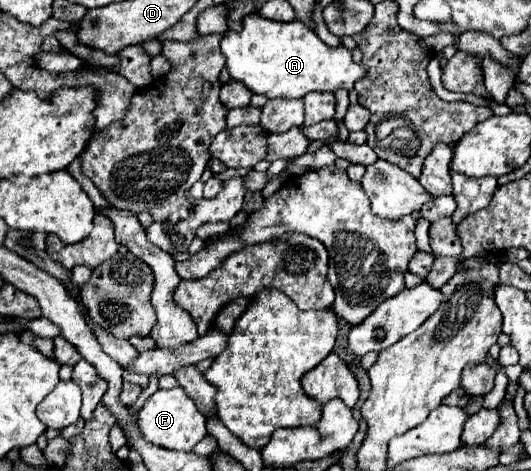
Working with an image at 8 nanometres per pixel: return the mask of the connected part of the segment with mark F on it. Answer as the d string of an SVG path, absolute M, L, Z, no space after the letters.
M180 386L172 388L172 390L154 392L146 400L146 404L140 408L138 416L140 416L140 430L142 430L144 438L162 448L190 452L192 446L208 434L206 418L200 414L194 400L190 400L190 396Z

